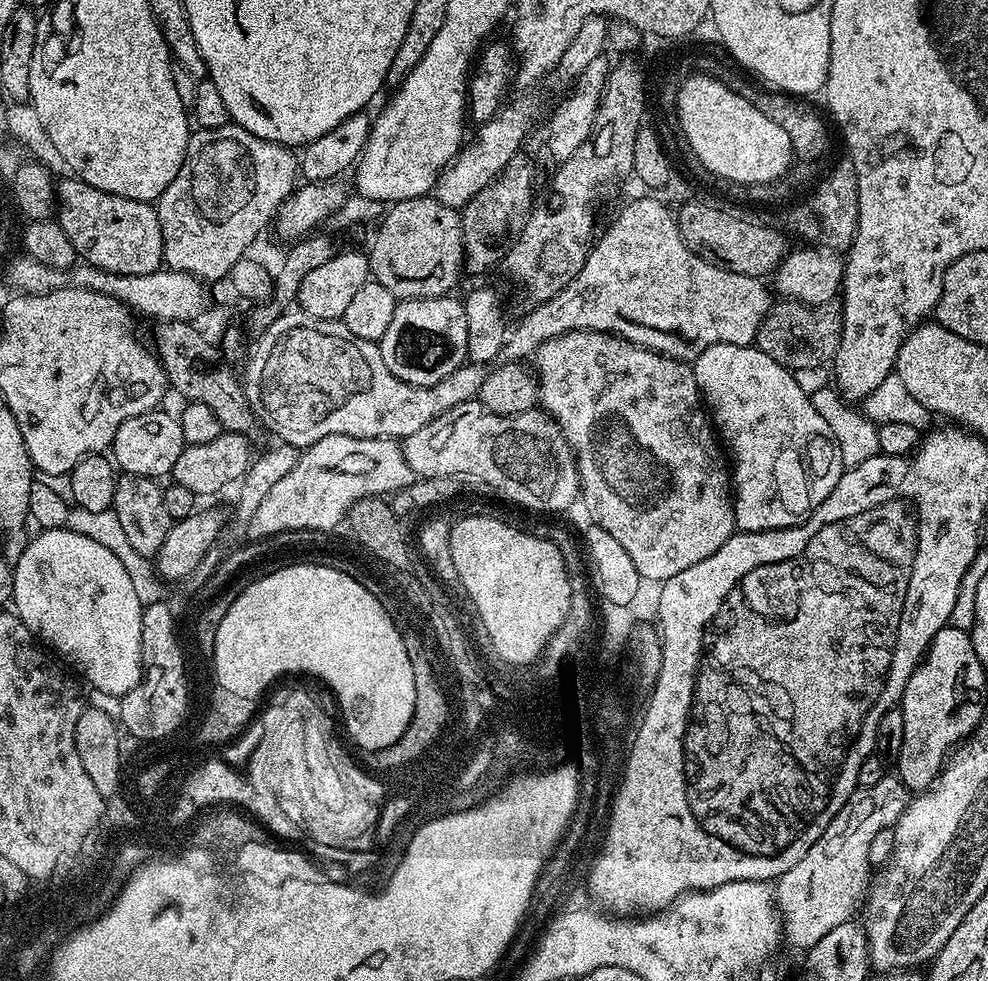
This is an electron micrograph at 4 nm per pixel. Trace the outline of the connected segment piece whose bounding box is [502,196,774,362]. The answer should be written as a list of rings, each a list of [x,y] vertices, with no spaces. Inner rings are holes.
[[[644,196],[641,200],[632,200],[613,220],[612,225],[608,229],[599,233],[598,239],[592,245],[592,252],[586,258],[586,266],[582,266],[582,270],[578,270],[578,274],[569,284],[564,287],[558,294],[554,294],[554,298],[549,300],[541,300],[530,312],[526,313],[520,320],[520,325],[516,329],[507,333],[504,341],[503,359],[508,362],[523,361],[523,356],[531,353],[543,340],[549,340],[555,336],[561,336],[567,332],[611,332],[614,336],[621,336],[623,340],[630,341],[631,344],[638,344],[642,348],[650,348],[654,352],[661,352],[663,356],[673,356],[675,360],[683,360],[685,362],[695,361],[698,354],[702,354],[702,350],[706,350],[715,344],[746,344],[751,345],[756,339],[758,330],[762,326],[762,322],[766,318],[766,314],[773,306],[774,296],[764,285],[765,281],[759,276],[747,276],[746,274],[734,274],[725,268],[719,268],[717,264],[711,264],[702,259],[698,254],[694,254],[686,246],[686,242],[682,242],[682,234],[676,225],[676,218],[673,209],[668,209],[660,200],[651,200],[650,197]]]

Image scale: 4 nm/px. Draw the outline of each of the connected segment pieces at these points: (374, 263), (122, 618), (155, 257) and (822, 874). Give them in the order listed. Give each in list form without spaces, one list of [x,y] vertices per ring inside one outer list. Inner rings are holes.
[[[431,195],[395,201],[384,212],[379,221],[380,229],[372,240],[372,249],[367,249],[368,270],[371,279],[376,280],[390,294],[401,300],[425,300],[435,296],[446,296],[453,291],[452,287],[460,280],[465,271],[463,248],[463,222],[461,213],[450,206],[442,206]]]
[[[65,526],[45,527],[42,534],[31,537],[25,543],[24,552],[14,562],[11,603],[16,615],[37,641],[43,642],[57,657],[67,661],[98,691],[119,698],[134,690],[142,671],[140,651],[144,608],[134,594],[133,583],[130,582],[125,567],[101,543],[94,542],[83,534],[76,534]]]
[[[79,178],[55,185],[58,222],[83,263],[114,274],[150,274],[164,264],[162,226],[155,207],[147,200],[131,200],[98,190]]]
[[[892,774],[884,775],[875,786],[857,787],[842,806],[842,810],[838,810],[830,826],[826,826],[818,842],[814,842],[814,846],[810,846],[810,850],[806,850],[806,854],[802,854],[802,858],[798,858],[794,866],[790,866],[790,870],[786,870],[779,876],[775,881],[774,891],[776,907],[780,910],[782,932],[787,943],[789,940],[794,947],[807,950],[814,946],[814,942],[818,942],[818,938],[826,938],[826,934],[830,934],[834,926],[847,924],[855,917],[852,916],[855,912],[857,915],[865,899],[870,883],[870,873],[874,868],[870,862],[870,842],[874,842],[878,830],[886,830],[897,824],[906,810],[909,799],[909,789],[905,788],[904,783]]]

